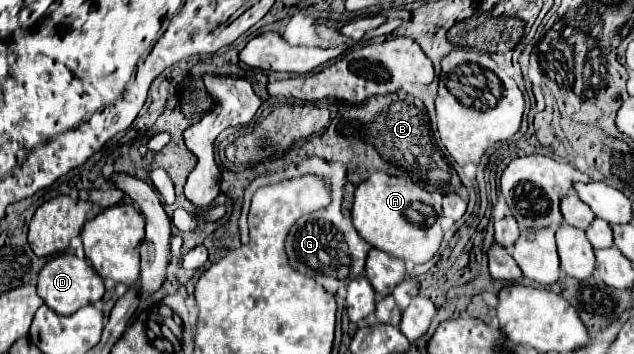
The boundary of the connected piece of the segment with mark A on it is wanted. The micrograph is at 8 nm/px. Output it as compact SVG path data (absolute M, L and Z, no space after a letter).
M374 172L366 182L362 182L356 188L352 206L352 222L368 244L402 260L412 260L414 264L424 264L438 252L442 242L440 214L442 208L438 198L410 180L386 172Z

